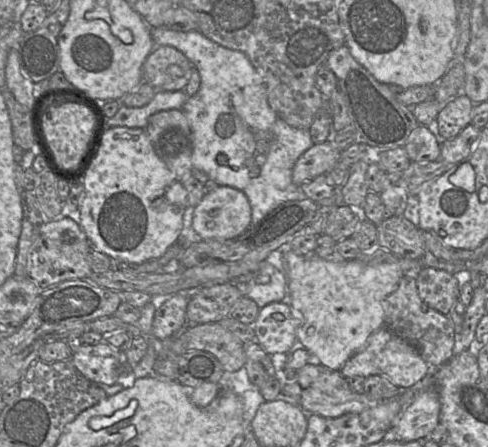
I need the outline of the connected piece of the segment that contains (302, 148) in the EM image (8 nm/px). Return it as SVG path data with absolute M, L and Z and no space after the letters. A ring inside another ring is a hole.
M158 26L156 28L152 28L152 38L155 46L168 45L180 50L200 74L201 84L199 91L194 96L188 97L183 107L183 111L190 125L192 134L191 161L193 168L197 168L205 172L209 176L209 178L214 180L218 185L230 186L242 191L246 195L250 203L251 223L253 224L258 223L263 217L265 217L283 202L304 198L305 194L303 193L301 186L297 186L292 181L292 171L298 158L313 145L310 131L308 129L298 129L291 127L276 114L276 112L268 103L266 86L263 82L263 79L256 71L249 58L240 51L231 50L213 42L198 30L183 32L172 30L164 26Z

